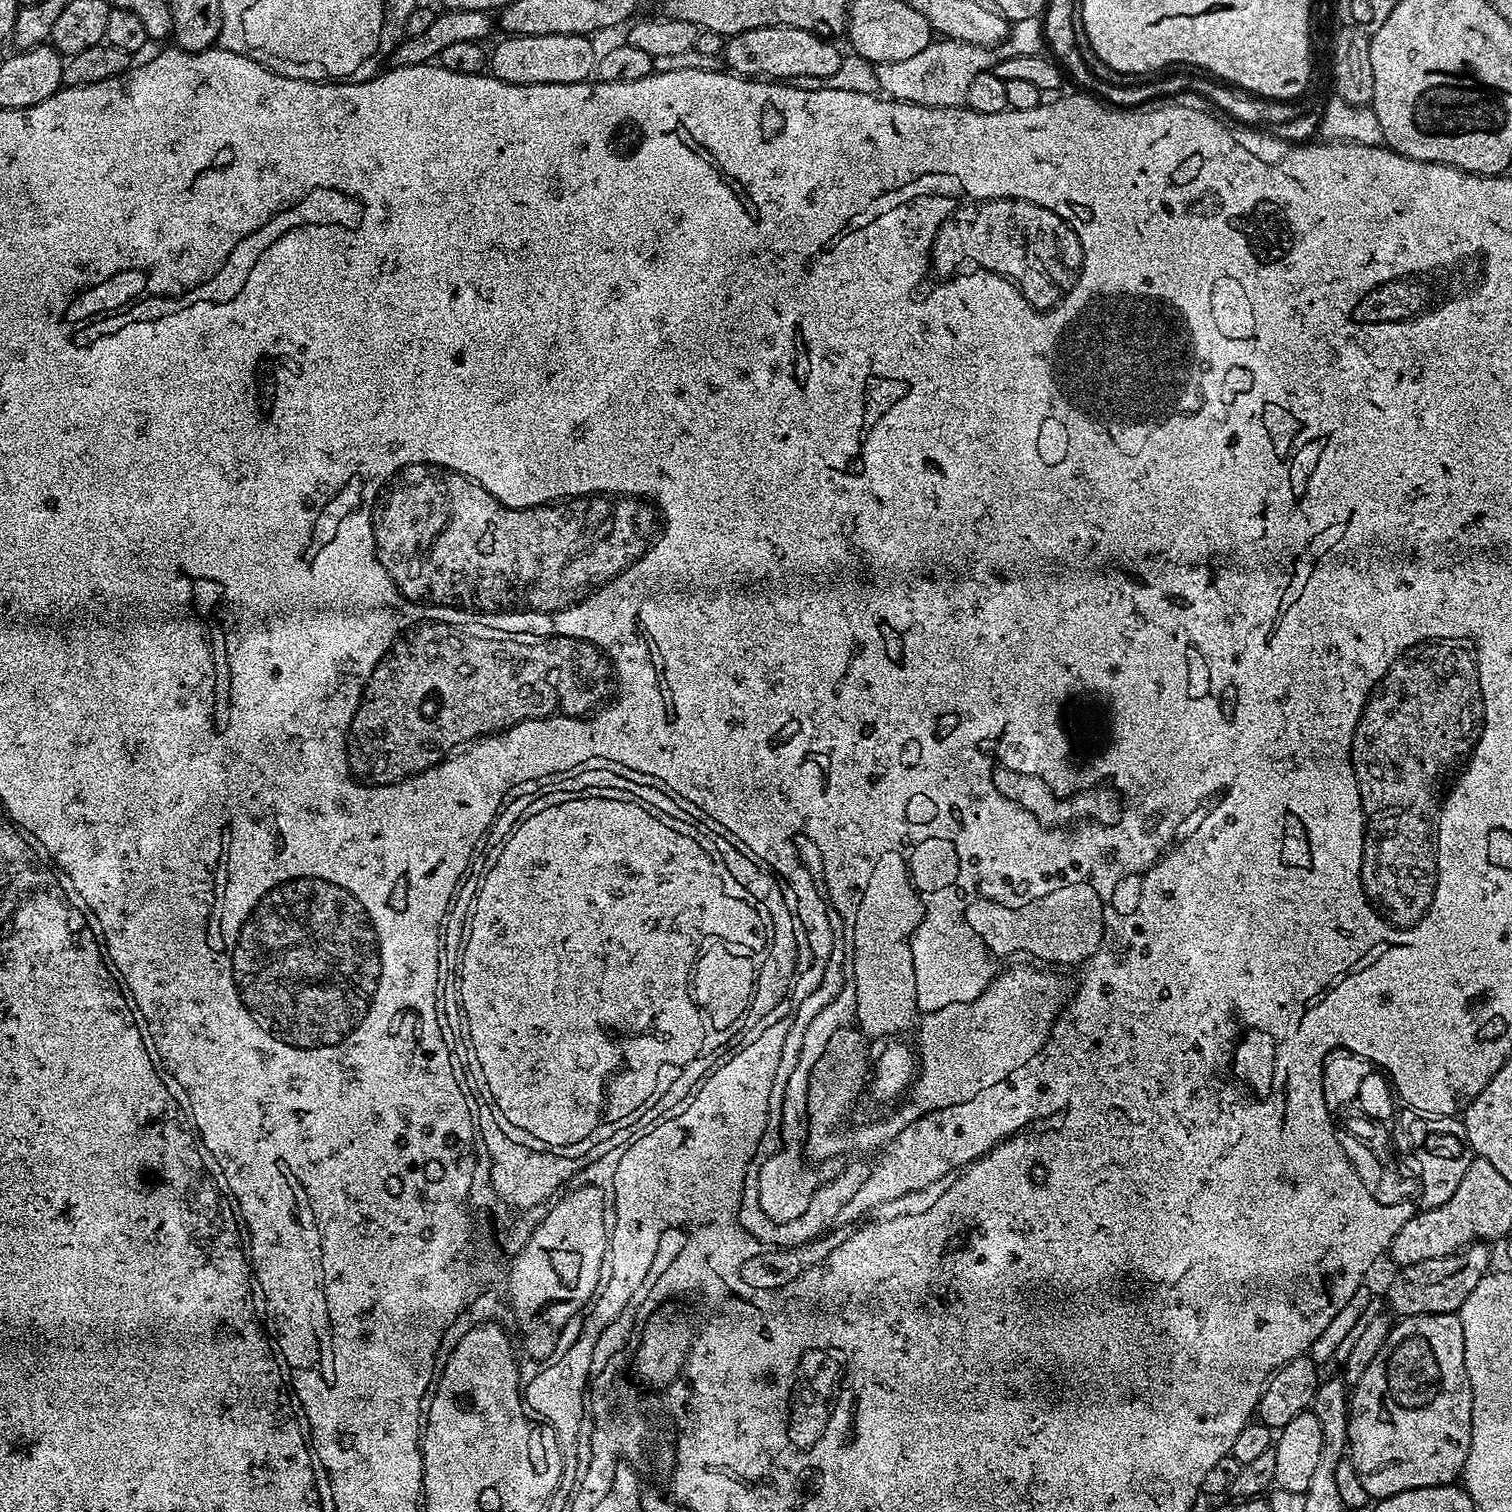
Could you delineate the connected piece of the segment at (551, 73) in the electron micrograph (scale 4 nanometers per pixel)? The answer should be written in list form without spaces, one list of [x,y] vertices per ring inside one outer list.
[[[505,35],[503,39],[496,49],[491,49],[490,72],[496,79],[507,84],[583,84],[596,71],[598,48],[591,44],[588,36]]]

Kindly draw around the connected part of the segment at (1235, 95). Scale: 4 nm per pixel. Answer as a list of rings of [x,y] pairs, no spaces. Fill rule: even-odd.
[[[1178,70],[1178,72],[1164,80],[1158,82],[1150,82],[1151,80],[1137,83],[1134,87],[1140,92],[1140,106],[1146,103],[1155,101],[1152,100],[1158,96],[1164,96],[1160,98],[1166,98],[1168,94],[1178,94],[1186,91],[1189,87],[1191,90],[1210,100],[1218,109],[1217,111],[1223,112],[1224,110],[1235,123],[1248,124],[1250,126],[1254,124],[1268,124],[1270,126],[1280,126],[1282,124],[1290,124],[1298,120],[1302,129],[1306,130],[1309,127],[1312,130],[1319,129],[1322,116],[1324,114],[1327,99],[1325,96],[1314,94],[1314,92],[1301,97],[1297,102],[1295,101],[1271,101],[1267,98],[1253,98],[1251,93],[1245,92],[1244,89],[1237,89],[1230,87],[1226,84],[1219,84],[1211,77],[1205,75],[1198,78],[1192,78],[1186,70]]]

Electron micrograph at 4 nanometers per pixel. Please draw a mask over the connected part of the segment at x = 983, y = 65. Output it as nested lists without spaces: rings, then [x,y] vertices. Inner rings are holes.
[[[936,38],[919,54],[914,54],[903,62],[877,64],[874,72],[885,97],[902,100],[905,104],[921,104],[927,108],[958,108],[964,104],[971,80],[977,74],[989,71],[993,64],[993,49]]]

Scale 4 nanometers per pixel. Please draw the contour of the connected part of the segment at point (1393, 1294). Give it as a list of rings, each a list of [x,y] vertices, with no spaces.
[[[1477,1242],[1460,1249],[1452,1256],[1434,1258],[1400,1268],[1397,1276],[1388,1284],[1388,1304],[1393,1308],[1391,1311],[1400,1318],[1459,1313],[1462,1302],[1470,1298],[1474,1286],[1478,1286],[1478,1282],[1482,1282],[1482,1278],[1487,1276],[1493,1267],[1492,1252],[1488,1248],[1491,1247],[1487,1243]]]

